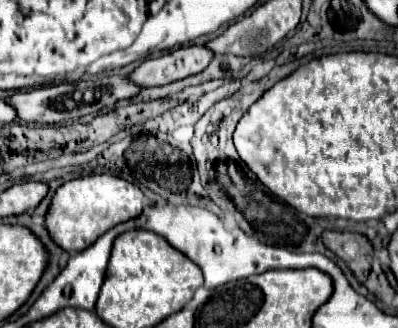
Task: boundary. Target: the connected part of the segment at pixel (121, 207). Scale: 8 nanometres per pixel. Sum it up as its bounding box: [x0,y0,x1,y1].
[46,174,144,252]

